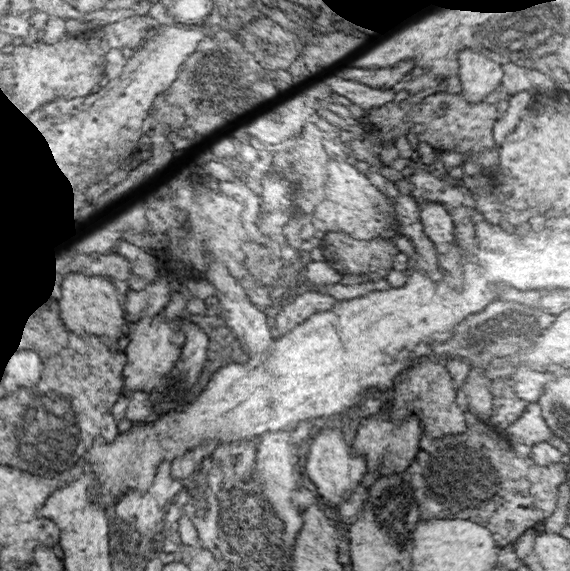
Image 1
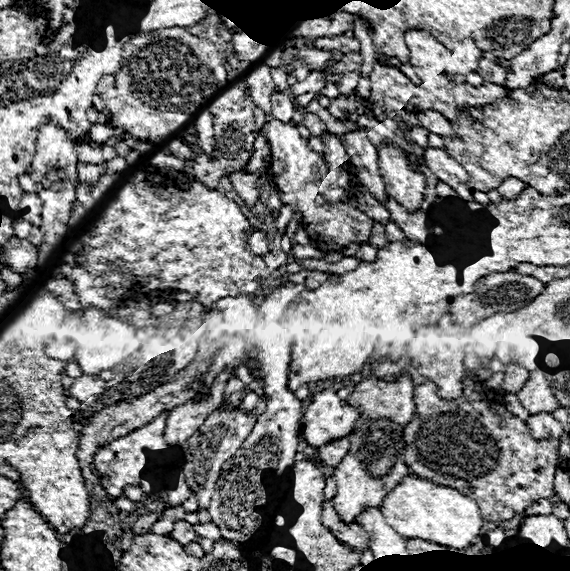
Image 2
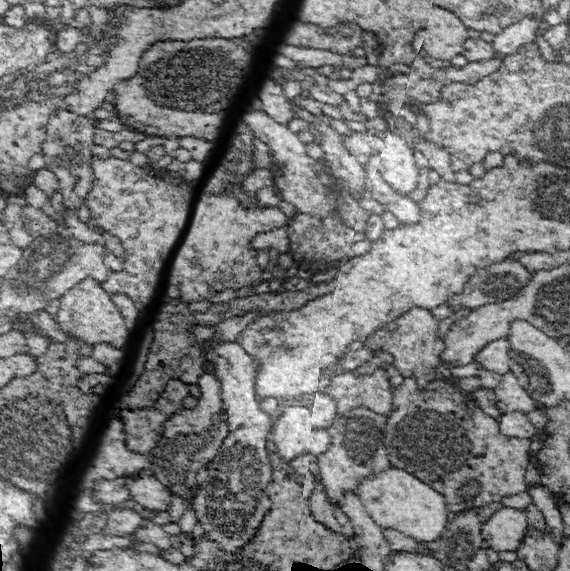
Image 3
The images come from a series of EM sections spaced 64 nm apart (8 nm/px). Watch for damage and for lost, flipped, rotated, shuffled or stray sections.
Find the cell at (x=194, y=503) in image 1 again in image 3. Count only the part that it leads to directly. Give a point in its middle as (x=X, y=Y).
(x=191, y=439)

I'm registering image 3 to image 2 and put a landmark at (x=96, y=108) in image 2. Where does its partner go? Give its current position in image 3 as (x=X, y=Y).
(x=112, y=108)

